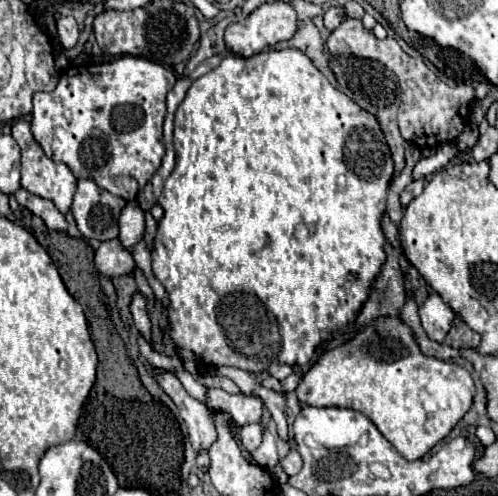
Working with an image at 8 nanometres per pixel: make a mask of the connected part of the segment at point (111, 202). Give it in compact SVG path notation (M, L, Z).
M78 180L72 214L84 238L114 240L118 238L118 218L126 200L114 196L94 184L94 180Z

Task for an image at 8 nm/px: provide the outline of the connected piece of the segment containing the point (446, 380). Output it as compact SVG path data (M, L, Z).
M412 298L406 300L400 318L378 318L350 342L322 354L294 392L308 406L338 406L366 414L406 460L418 460L444 440L470 410L476 386L466 368L426 358L420 352L418 344L426 334Z

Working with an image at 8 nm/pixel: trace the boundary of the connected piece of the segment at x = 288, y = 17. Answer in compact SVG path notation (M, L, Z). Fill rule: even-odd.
M266 2L262 6L258 6L248 18L244 18L242 22L234 22L226 28L224 32L224 42L226 42L226 48L230 54L236 54L236 56L244 56L244 58L250 58L254 54L258 54L262 48L266 46L274 46L278 42L284 42L284 40L290 40L294 36L298 28L298 20L296 20L296 12L290 4L284 4L284 2Z

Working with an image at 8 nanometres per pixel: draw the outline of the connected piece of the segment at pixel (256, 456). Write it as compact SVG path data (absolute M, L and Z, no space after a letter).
M264 430L262 444L258 446L256 452L252 452L252 460L262 466L262 468L274 468L278 464L278 454L276 454L276 440L269 430Z

